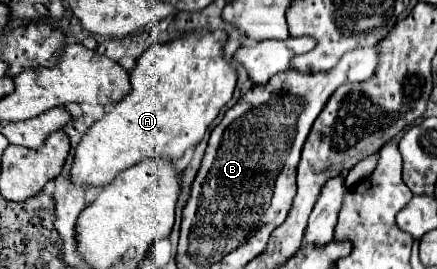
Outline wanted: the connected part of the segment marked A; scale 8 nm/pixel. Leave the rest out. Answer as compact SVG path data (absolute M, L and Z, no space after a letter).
M212 31L208 35L190 33L176 41L148 47L142 53L142 57L136 61L134 71L130 73L132 91L120 103L112 105L106 111L106 115L100 121L96 121L80 139L74 151L74 163L70 169L72 183L84 185L84 187L104 187L112 183L112 179L120 171L144 159L176 161L188 149L194 149L202 141L210 123L218 117L220 109L232 99L232 93L234 93L236 71L222 57L222 47L226 39L228 35L224 31Z

